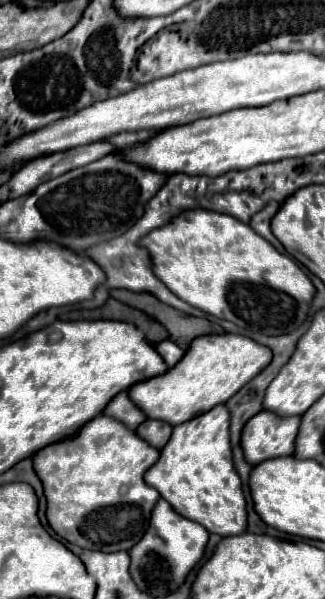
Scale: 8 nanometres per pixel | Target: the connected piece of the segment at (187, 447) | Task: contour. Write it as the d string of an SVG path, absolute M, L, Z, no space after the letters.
M224 404L174 426L170 440L160 450L158 462L144 474L146 484L156 488L178 514L220 536L246 532L246 500L232 464L228 426L230 414L226 414Z

